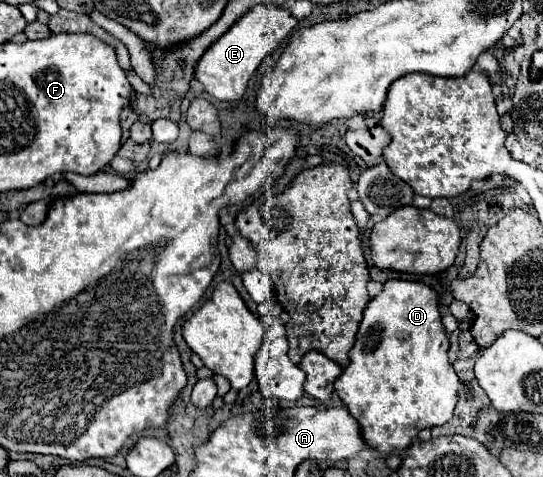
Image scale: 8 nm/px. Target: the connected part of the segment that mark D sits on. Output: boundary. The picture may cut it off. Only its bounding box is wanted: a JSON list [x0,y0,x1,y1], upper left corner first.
[335,279,459,453]

